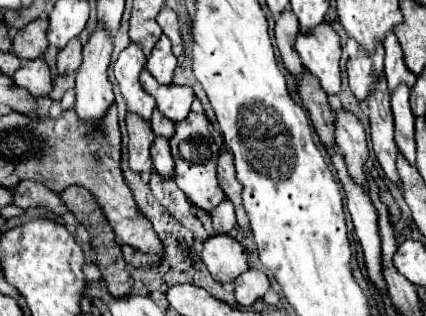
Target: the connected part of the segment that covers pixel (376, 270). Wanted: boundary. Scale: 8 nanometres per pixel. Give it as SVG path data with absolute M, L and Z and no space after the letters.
M338 149L338 153L330 153L330 157L332 157L332 163L338 171L338 179L344 185L344 191L346 191L346 205L348 205L348 211L352 215L354 231L360 239L362 249L364 249L368 275L370 275L372 283L376 285L376 289L382 295L386 295L386 281L384 281L384 275L382 275L380 235L378 235L378 213L376 213L370 197L366 195L366 191L360 185L354 185L354 181L350 181L350 175L348 175L346 165L344 165L342 151Z

